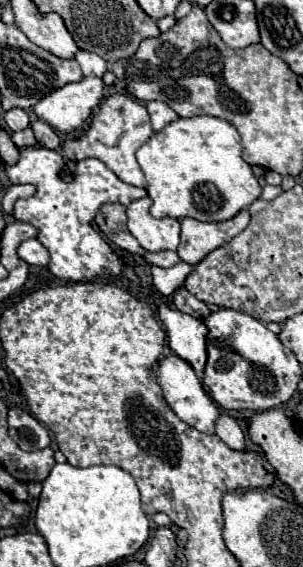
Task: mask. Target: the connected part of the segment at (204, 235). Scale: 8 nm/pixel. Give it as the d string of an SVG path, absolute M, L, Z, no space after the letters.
M244 208L234 218L224 222L200 222L194 218L182 220L182 240L178 256L188 264L198 264L208 252L228 244L250 222L250 212Z

